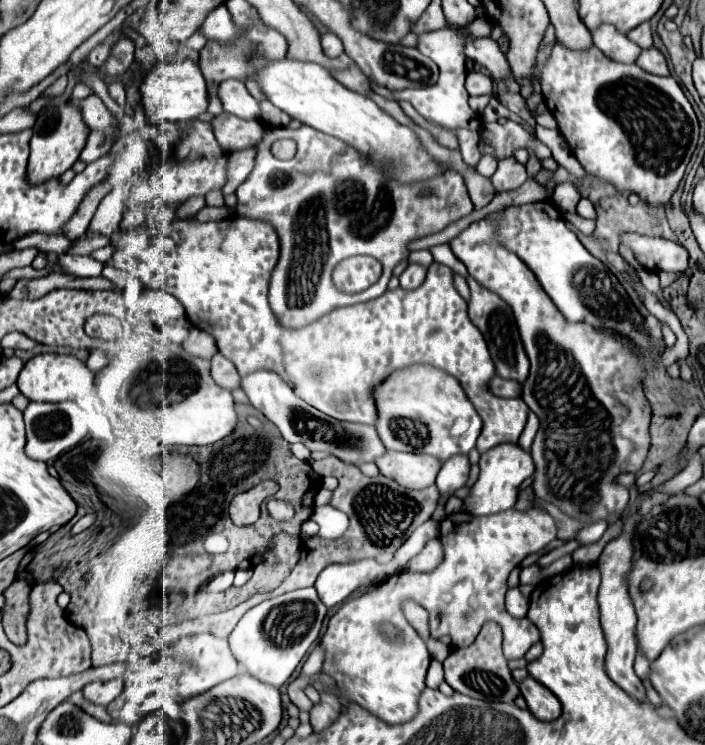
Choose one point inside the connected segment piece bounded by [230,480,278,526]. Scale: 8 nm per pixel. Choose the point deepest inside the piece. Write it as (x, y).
(246, 506)

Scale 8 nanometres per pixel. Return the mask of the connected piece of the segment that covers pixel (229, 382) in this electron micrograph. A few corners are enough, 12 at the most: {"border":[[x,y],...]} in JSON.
{"border":[[212,356],[212,378],[228,390],[240,386],[236,366]]}

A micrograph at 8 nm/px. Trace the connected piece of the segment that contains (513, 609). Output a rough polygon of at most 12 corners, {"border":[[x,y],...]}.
{"border":[[518,588],[506,594],[506,612],[514,618],[524,618],[528,598]]}

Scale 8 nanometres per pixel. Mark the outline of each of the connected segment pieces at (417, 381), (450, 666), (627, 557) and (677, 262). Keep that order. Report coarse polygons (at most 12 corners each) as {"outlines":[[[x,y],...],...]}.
{"outlines":[[[432,366],[376,388],[388,450],[468,454],[482,418]],[[484,624],[454,648],[444,680],[460,694],[514,702],[520,694],[502,654],[502,630]],[[652,504],[606,544],[598,566],[600,622],[608,642],[606,674],[644,702],[634,674],[636,612],[624,584],[632,568],[632,528]],[[640,234],[622,242],[650,272],[684,272],[688,252],[676,242]]]}

